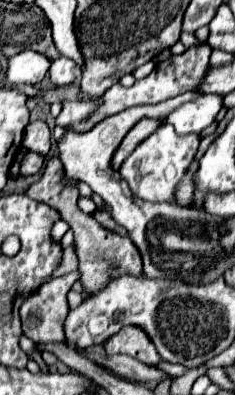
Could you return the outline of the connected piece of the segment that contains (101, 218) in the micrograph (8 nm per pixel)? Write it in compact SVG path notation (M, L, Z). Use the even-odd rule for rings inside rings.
M95 212L93 216L95 216L95 220L97 220L101 226L105 226L107 230L113 230L115 234L125 236L125 228L123 228L123 226L119 226L119 224L113 220L113 216L111 216L109 212Z

